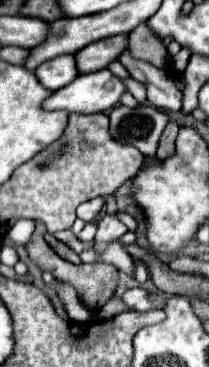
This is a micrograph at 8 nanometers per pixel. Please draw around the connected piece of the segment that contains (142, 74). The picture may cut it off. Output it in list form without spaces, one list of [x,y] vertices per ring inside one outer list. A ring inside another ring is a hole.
[[[120,56],[120,62],[128,68],[130,76],[148,88],[148,102],[166,112],[180,112],[182,92],[176,88],[172,72],[164,68],[154,68],[146,62],[138,62],[130,56]]]

